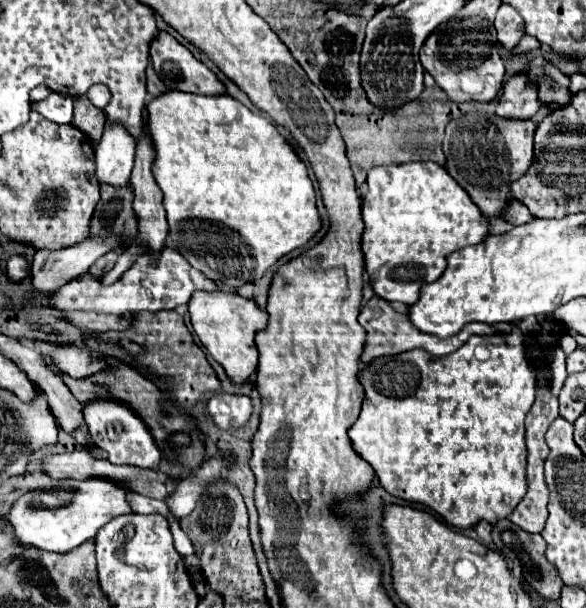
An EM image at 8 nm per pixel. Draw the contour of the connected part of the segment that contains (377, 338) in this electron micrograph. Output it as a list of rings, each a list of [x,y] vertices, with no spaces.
[[[372,297],[364,305],[364,309],[360,311],[358,321],[366,329],[366,345],[364,345],[364,351],[362,351],[362,357],[360,357],[362,363],[370,363],[370,361],[374,361],[376,357],[382,357],[382,355],[396,355],[396,353],[402,353],[402,351],[408,351],[408,349],[418,349],[418,347],[438,355],[438,337],[432,337],[432,335],[418,331],[410,323],[406,313],[394,311],[384,299]]]

